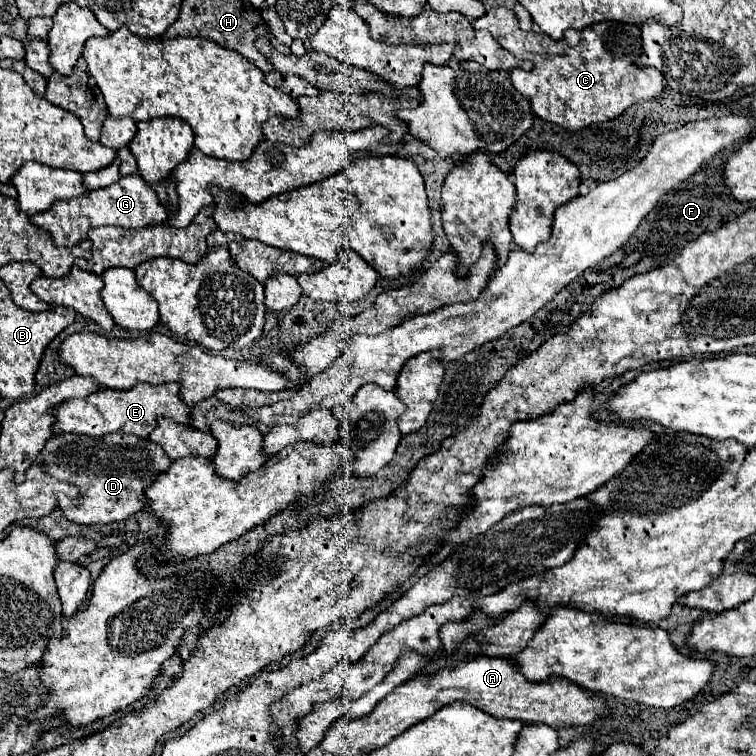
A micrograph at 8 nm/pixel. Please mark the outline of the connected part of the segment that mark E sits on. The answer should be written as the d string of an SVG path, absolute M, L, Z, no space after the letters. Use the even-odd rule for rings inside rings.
M140 383L128 391L112 391L100 389L84 399L68 399L62 405L52 409L56 431L62 433L76 433L86 437L102 439L108 433L124 431L146 439L154 427L158 425L160 417L170 417L180 425L192 425L190 421L190 407L180 399L180 383L162 383L162 385L146 385Z

